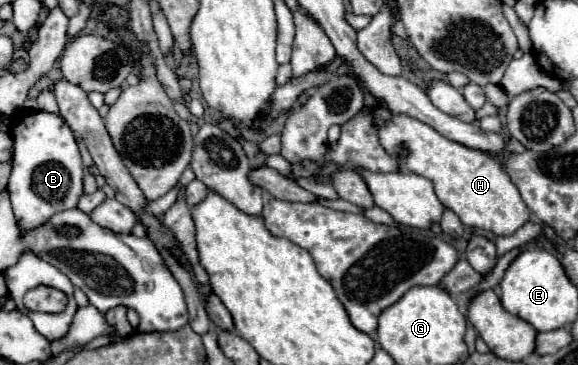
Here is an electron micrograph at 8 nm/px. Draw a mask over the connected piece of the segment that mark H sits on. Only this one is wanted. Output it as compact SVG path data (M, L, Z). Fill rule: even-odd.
M385 107L375 109L377 135L383 149L399 159L399 171L423 175L433 181L439 201L455 211L465 227L481 227L493 235L513 235L523 223L529 221L529 209L521 201L517 187L501 169L501 159L483 151L459 145L427 123L409 115L391 113ZM403 151L407 155L403 157Z

